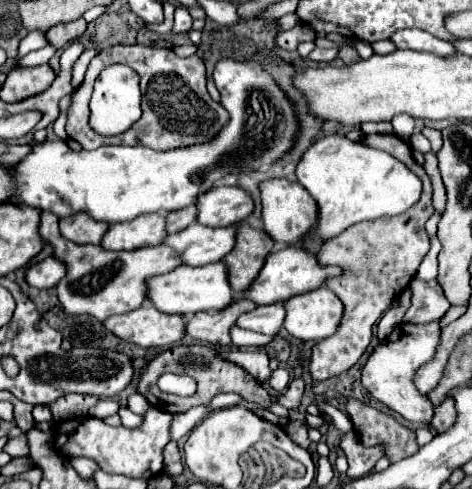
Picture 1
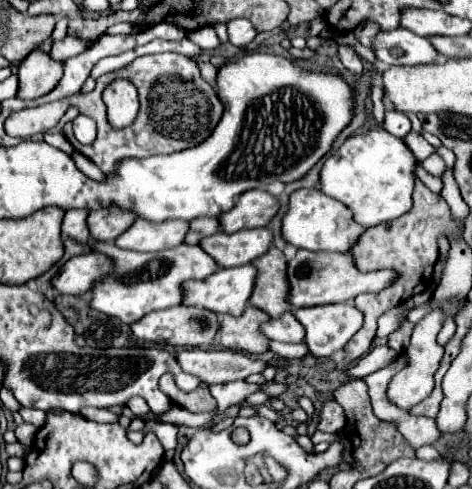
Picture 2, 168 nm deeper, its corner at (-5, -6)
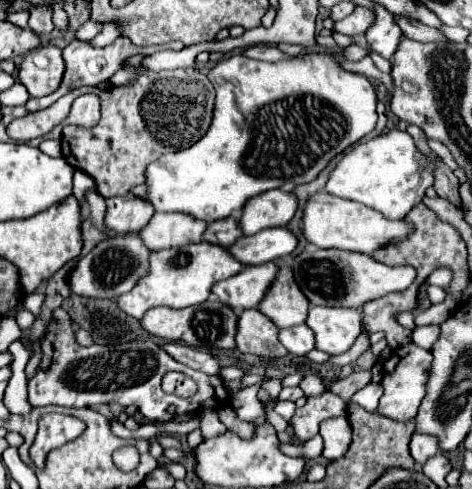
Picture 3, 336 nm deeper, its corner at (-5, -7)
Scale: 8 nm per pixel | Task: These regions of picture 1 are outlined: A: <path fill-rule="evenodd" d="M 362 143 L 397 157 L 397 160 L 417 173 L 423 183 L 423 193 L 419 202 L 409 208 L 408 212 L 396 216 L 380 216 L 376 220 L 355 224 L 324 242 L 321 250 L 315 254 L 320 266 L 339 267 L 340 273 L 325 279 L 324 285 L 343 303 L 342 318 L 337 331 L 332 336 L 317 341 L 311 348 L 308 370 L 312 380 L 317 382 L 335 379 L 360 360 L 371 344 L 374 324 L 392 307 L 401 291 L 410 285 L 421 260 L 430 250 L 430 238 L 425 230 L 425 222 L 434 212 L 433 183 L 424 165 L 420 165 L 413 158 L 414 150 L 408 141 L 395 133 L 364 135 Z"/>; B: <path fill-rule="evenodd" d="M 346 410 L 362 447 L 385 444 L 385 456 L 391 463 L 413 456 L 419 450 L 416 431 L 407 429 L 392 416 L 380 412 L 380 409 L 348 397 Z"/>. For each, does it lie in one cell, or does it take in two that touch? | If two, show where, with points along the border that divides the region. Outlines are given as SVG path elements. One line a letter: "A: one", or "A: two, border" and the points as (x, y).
A: one
B: one

